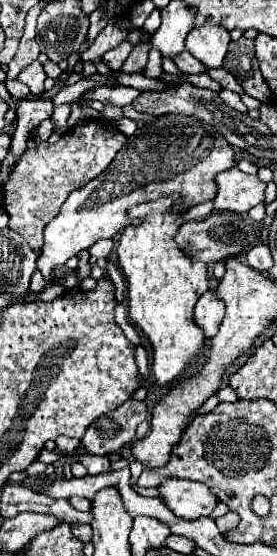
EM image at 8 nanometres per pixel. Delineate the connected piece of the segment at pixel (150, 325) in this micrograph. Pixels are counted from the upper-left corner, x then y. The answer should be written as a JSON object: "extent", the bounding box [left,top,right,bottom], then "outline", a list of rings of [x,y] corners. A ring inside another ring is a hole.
{"extent":[117,194,209,386],"outline":[[[179,194],[161,196],[129,208],[129,220],[139,218],[141,224],[127,226],[117,246],[119,264],[127,274],[129,318],[143,330],[153,346],[151,370],[159,386],[181,376],[205,350],[203,330],[193,322],[193,308],[201,294],[209,290],[207,264],[193,262],[175,242],[175,234],[183,224],[179,216],[189,208],[191,206],[185,204]]]}

